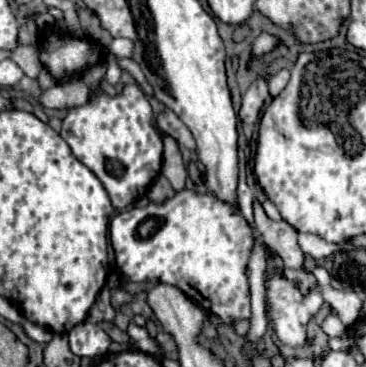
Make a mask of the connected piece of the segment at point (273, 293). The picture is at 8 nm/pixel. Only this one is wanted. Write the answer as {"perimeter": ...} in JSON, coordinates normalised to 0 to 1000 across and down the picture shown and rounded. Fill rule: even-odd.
{"perimeter":[[[751,738],[746,749],[724,755],[724,837],[730,837],[730,875],[740,880],[757,924],[784,946],[817,946],[839,929],[839,886],[850,864],[872,847],[883,826],[877,793],[866,782],[844,787],[844,798],[822,798],[806,766],[773,755],[773,738]]]}

